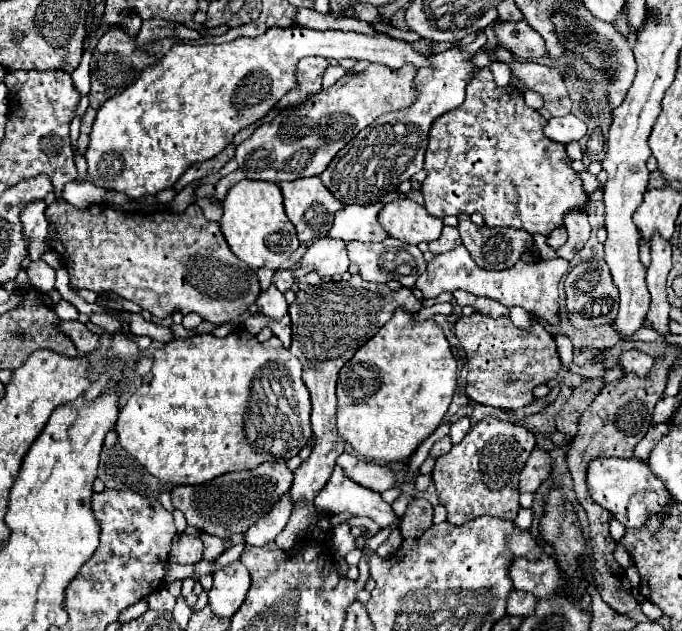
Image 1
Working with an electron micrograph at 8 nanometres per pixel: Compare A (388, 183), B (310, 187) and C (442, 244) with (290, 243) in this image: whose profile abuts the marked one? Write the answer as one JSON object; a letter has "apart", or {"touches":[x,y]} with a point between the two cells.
{"A":"apart","B":{"touches":[287,215]},"C":"apart"}

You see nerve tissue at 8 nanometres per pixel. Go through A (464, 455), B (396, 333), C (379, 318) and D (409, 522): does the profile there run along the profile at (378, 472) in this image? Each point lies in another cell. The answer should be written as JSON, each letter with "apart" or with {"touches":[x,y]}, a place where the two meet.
{"A":"apart","B":{"touches":[370,460]},"C":{"touches":[336,458]},"D":"apart"}

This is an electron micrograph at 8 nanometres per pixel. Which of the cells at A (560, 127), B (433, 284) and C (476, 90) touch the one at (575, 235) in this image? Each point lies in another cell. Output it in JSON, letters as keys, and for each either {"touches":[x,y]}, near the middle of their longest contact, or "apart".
{"A":"apart","B":{"touches":[564,258]},"C":{"touches":[570,210]}}

